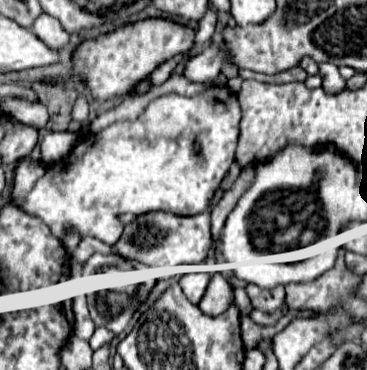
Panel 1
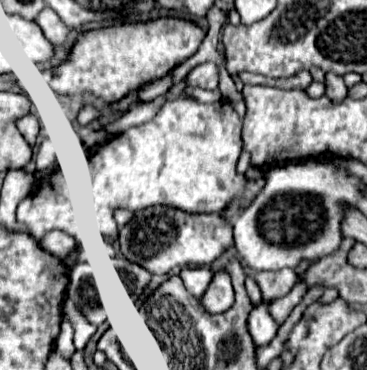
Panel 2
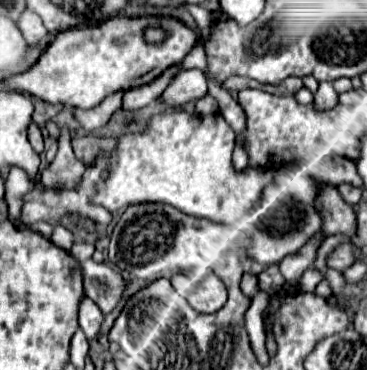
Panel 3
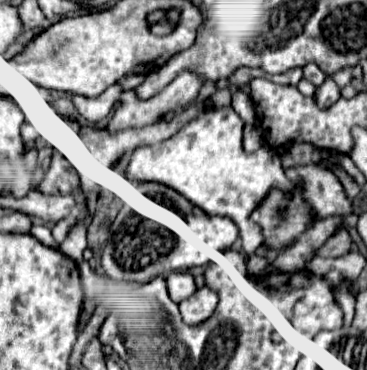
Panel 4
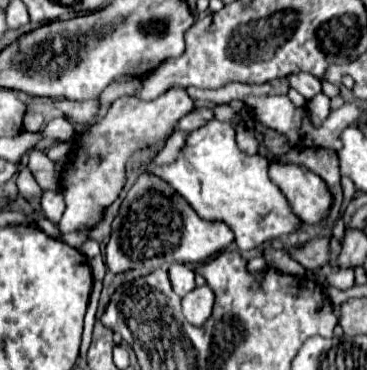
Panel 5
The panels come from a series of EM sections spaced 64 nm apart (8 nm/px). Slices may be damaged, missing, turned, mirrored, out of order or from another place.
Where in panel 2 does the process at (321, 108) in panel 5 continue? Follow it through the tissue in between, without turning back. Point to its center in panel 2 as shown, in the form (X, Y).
(336, 91)

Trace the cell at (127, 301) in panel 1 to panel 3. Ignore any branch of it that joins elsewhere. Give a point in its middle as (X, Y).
(103, 284)

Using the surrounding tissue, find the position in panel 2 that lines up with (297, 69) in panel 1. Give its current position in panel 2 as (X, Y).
(303, 73)

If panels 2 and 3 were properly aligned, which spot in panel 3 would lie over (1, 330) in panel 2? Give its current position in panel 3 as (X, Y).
(15, 327)

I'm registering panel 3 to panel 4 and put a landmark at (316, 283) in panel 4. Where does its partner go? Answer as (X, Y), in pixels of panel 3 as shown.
(311, 289)

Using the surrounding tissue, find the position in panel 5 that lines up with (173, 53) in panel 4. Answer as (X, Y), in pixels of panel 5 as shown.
(167, 61)

